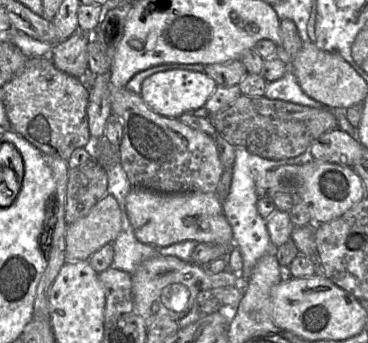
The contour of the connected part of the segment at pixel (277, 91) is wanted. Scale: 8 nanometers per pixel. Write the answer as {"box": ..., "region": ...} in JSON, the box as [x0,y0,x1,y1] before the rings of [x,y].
{"box":[265,67,324,108],"region":[[[289,67],[282,78],[267,83],[265,96],[268,99],[282,100],[313,108],[324,108],[320,102],[312,99],[302,90]]]}

